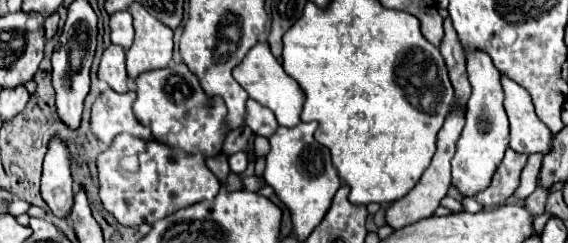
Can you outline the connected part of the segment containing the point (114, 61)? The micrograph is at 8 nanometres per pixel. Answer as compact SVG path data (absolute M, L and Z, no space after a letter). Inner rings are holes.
M108 46L102 54L98 78L104 80L112 90L116 92L128 92L128 76L126 76L126 64L124 64L124 48L122 46Z

